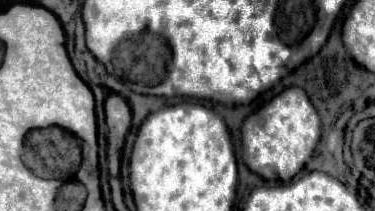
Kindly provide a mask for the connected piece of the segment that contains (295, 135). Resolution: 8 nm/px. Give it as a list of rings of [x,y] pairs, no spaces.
[[[287,88],[271,101],[245,118],[243,128],[243,160],[251,172],[265,180],[289,182],[311,158],[321,136],[321,120],[303,88]]]

